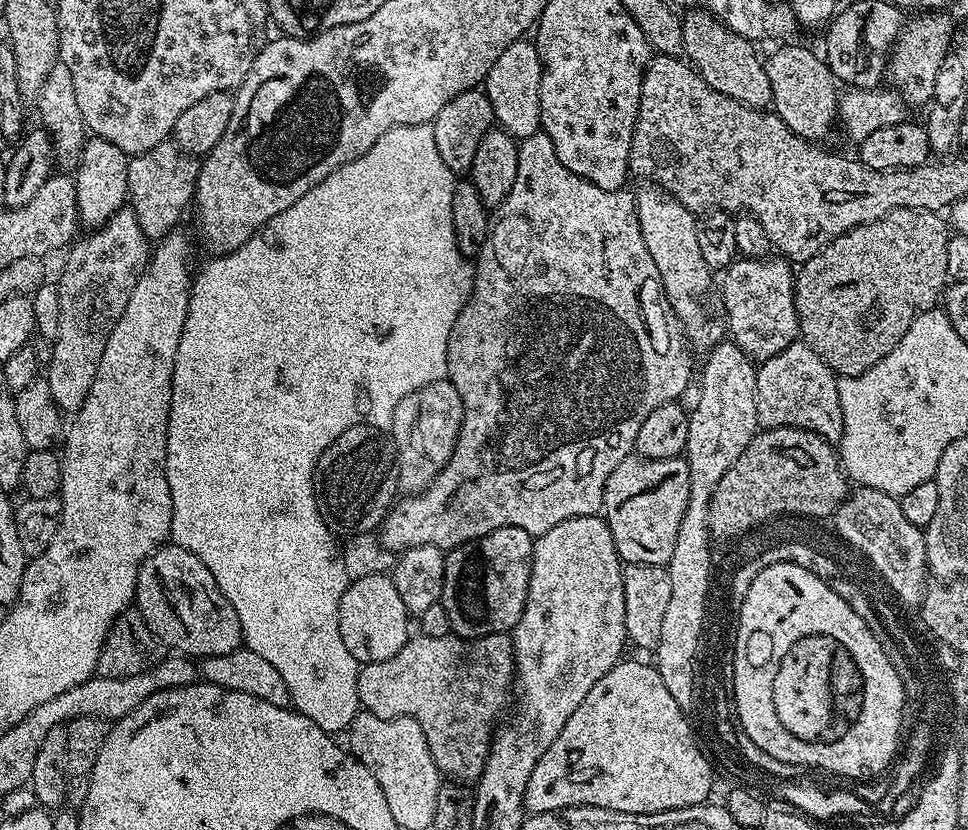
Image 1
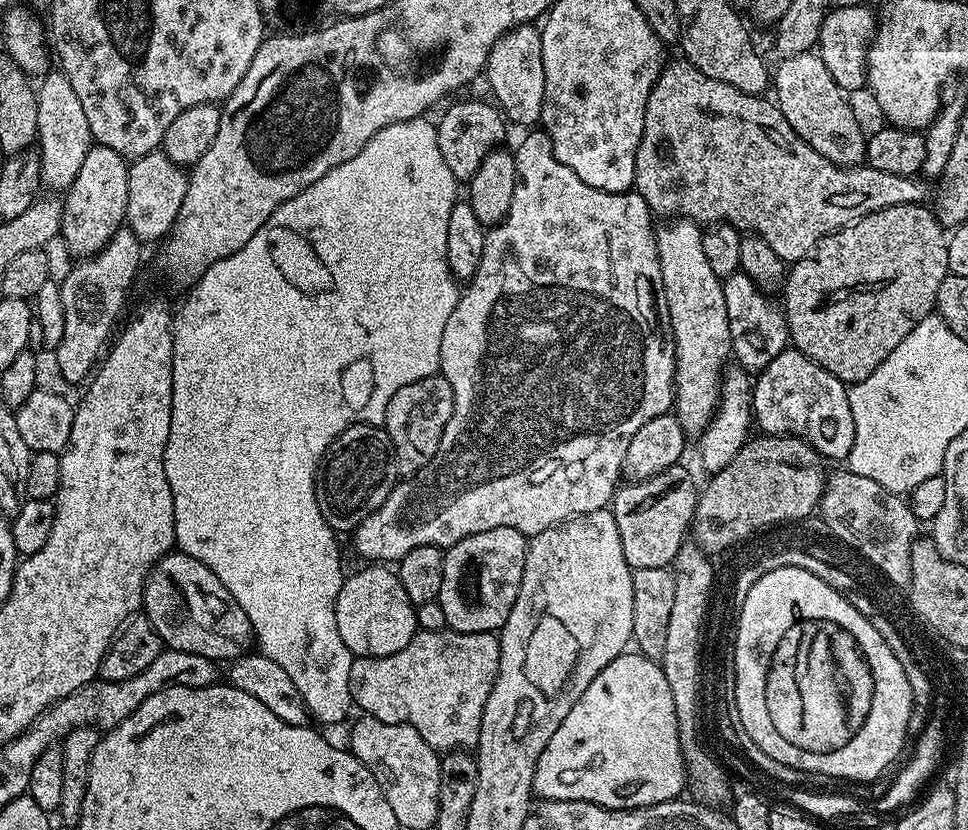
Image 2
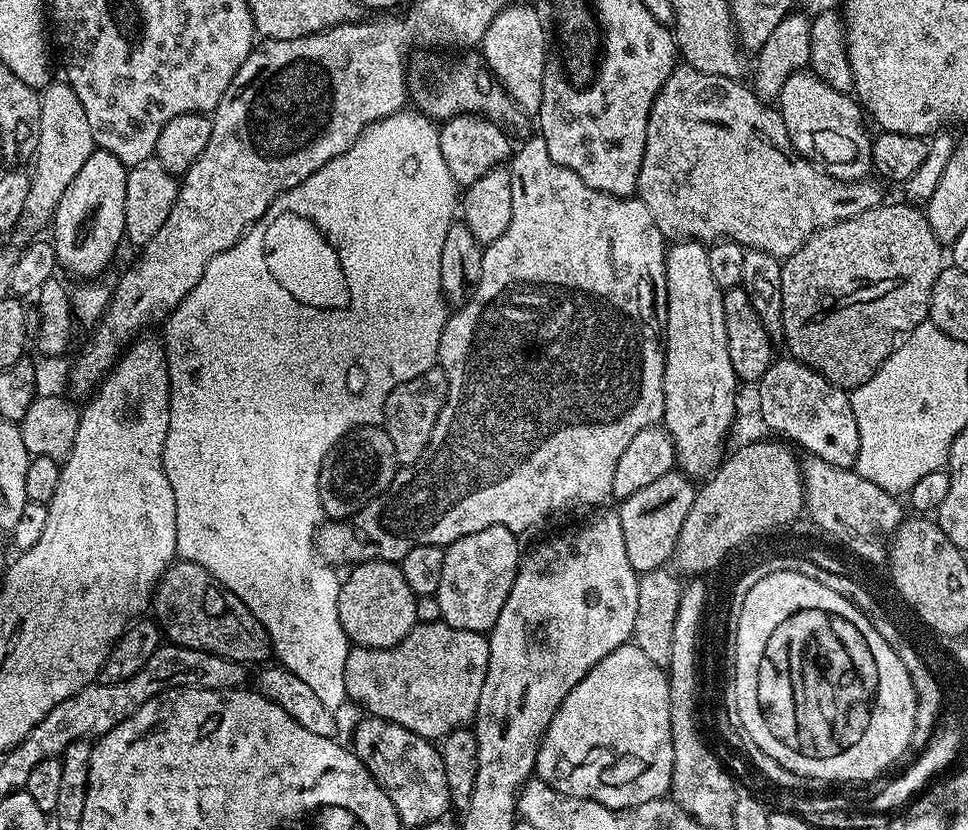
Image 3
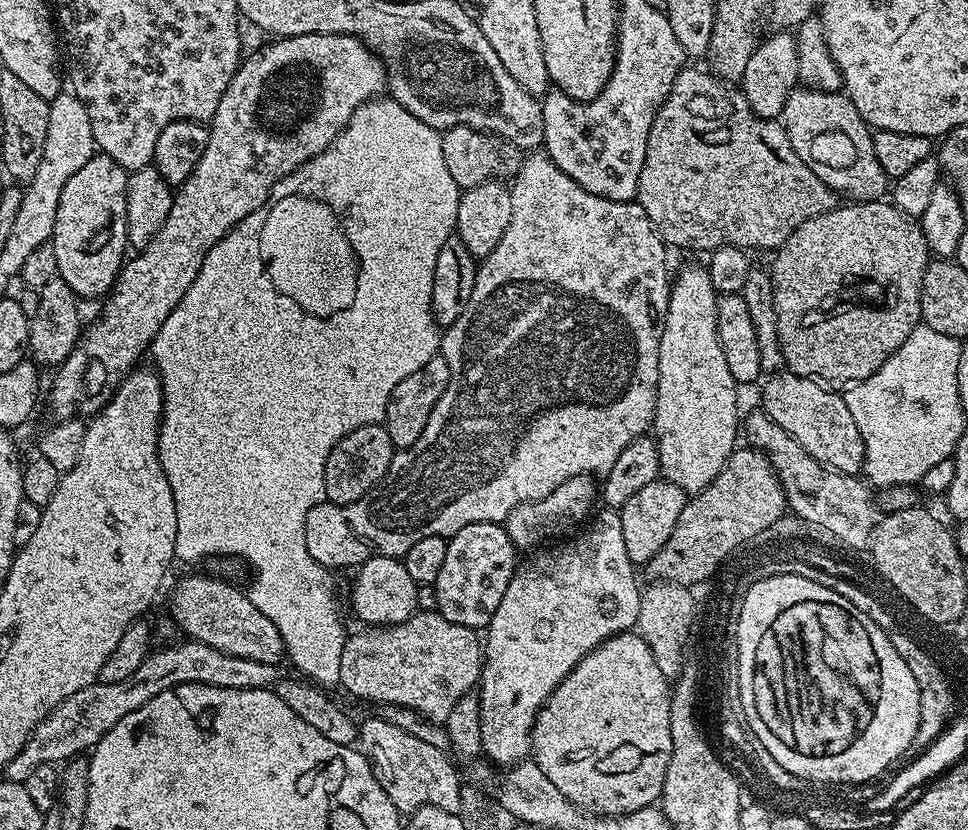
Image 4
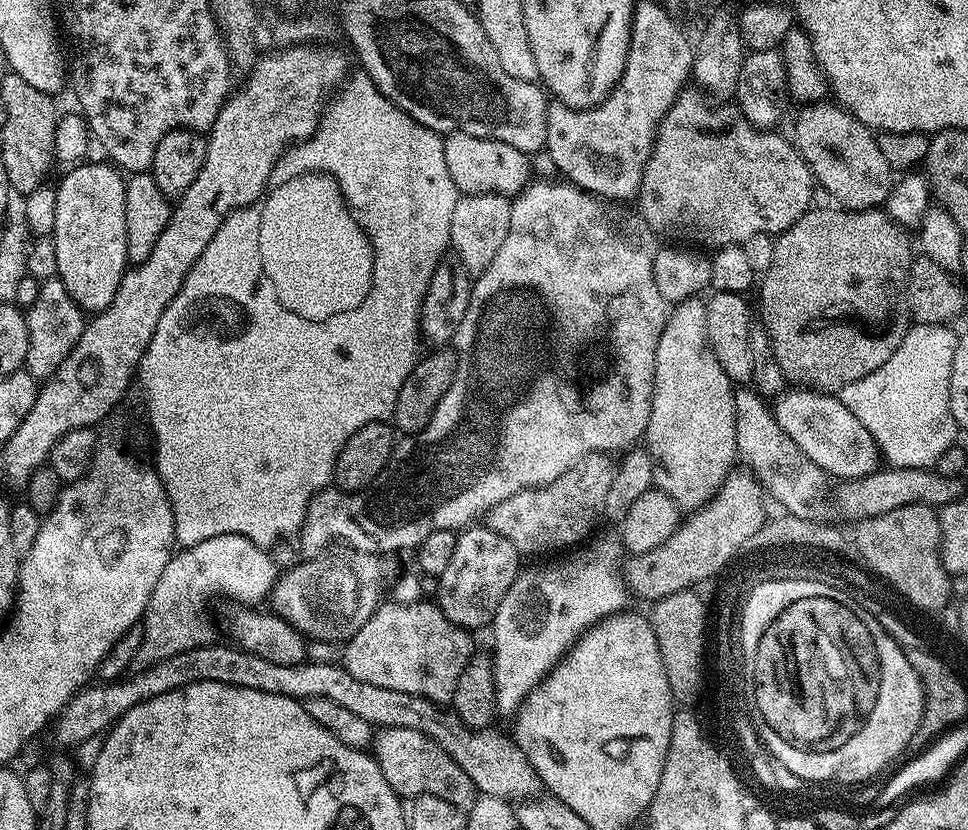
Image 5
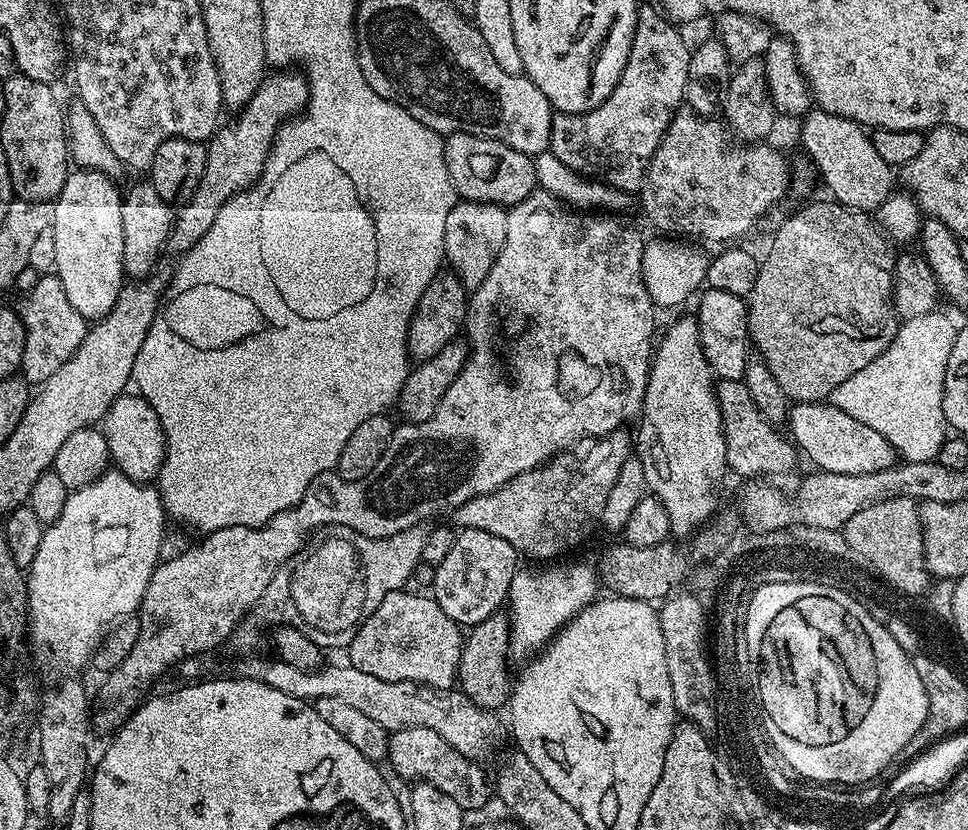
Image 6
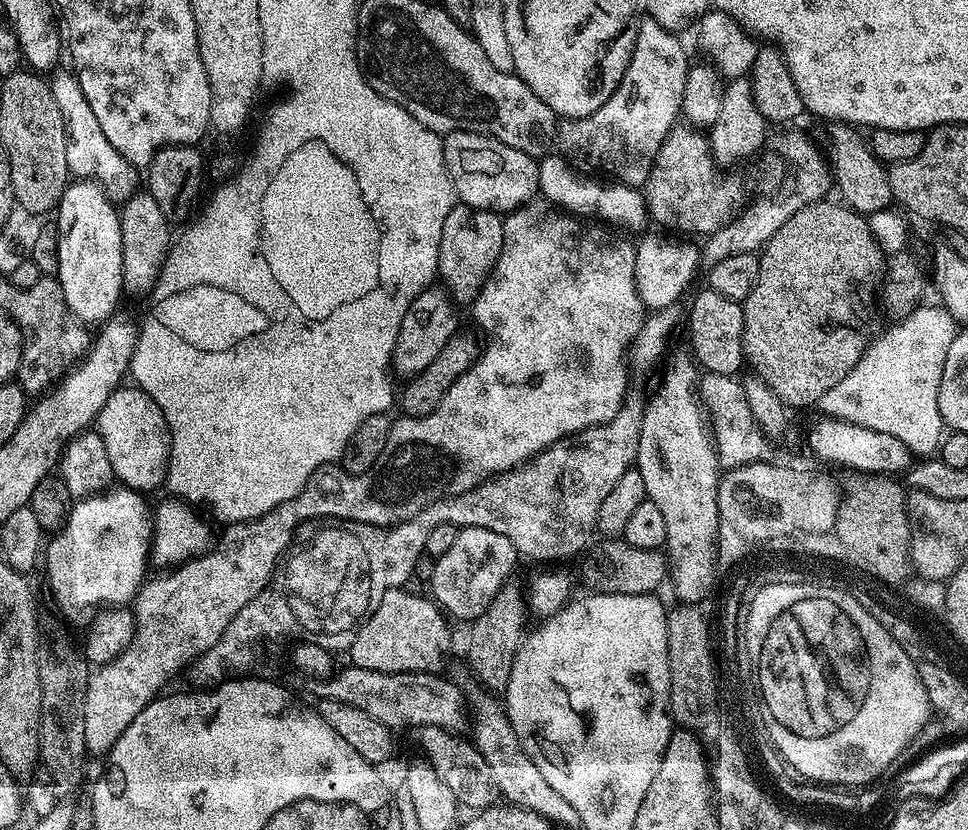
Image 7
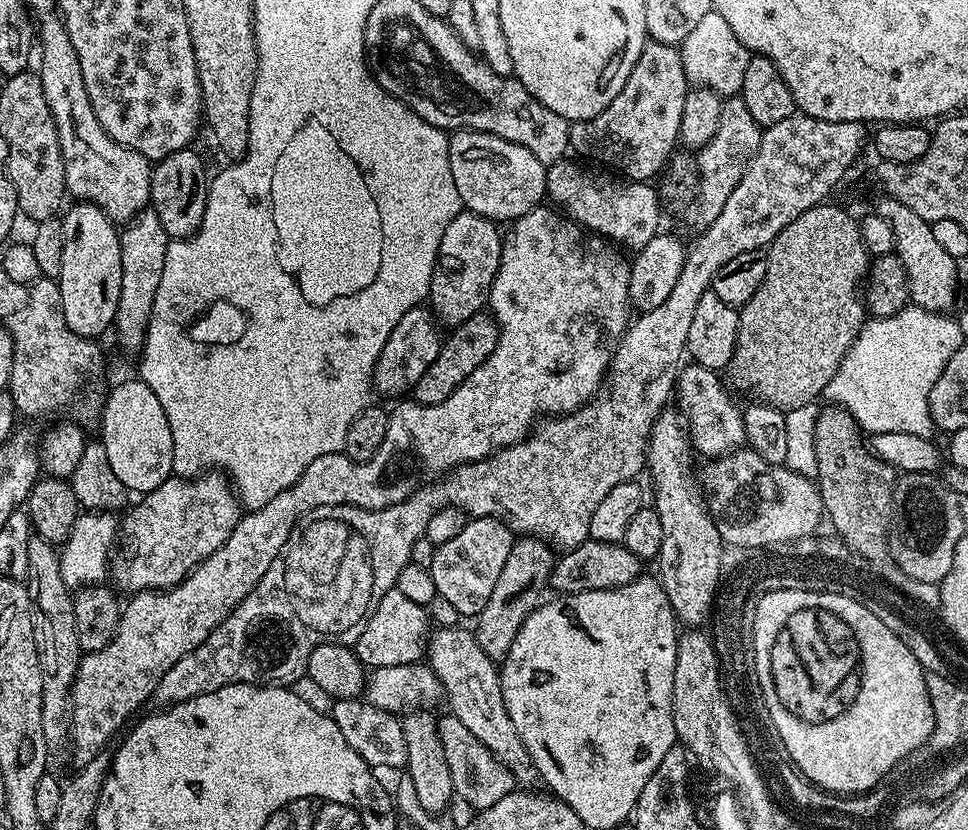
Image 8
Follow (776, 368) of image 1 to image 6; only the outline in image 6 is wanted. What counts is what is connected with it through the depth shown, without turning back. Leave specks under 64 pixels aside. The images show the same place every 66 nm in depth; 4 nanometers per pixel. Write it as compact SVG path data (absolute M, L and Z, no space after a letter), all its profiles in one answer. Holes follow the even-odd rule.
M830 402L793 403L786 428L792 431L790 436L797 449L803 455L805 452L822 472L862 476L878 474L878 470L893 468L898 463L895 446L882 438L878 430L870 430L870 426L858 422L858 418L850 418L850 414L838 410Z

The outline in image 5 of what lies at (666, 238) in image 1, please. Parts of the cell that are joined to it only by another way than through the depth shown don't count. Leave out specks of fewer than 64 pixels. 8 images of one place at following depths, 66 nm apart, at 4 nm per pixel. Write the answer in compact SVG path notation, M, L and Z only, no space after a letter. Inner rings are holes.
M691 298L677 303L667 313L664 329L658 338L658 350L654 362L654 382L650 402L650 422L642 437L654 462L653 485L676 500L681 510L695 510L715 496L724 485L728 473L737 463L736 435L734 434L734 385L731 378L714 358L706 334L706 303Z

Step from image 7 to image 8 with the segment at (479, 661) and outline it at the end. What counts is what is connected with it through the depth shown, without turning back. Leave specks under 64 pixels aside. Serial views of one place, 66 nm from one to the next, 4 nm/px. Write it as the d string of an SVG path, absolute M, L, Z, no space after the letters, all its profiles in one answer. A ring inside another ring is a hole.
M513 539L510 555L506 558L506 566L502 566L502 574L498 574L498 582L494 582L494 590L490 590L490 598L486 602L486 606L474 620L476 642L492 661L503 661L522 626L522 622L533 609L531 603L524 604L523 596L547 581L557 559L557 553L543 540Z

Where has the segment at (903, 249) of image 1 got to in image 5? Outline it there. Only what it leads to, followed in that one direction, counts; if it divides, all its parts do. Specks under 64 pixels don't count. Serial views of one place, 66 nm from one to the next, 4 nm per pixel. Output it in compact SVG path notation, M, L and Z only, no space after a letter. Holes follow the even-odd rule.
M813 206L808 209L807 212L802 214L802 218L798 218L798 222L794 222L794 226L790 226L785 232L779 233L775 237L776 245L772 248L772 257L768 260L768 269L763 269L762 279L758 284L758 292L760 288L760 312L758 308L758 316L762 319L762 326L768 331L768 337L772 343L772 349L774 350L774 358L778 358L778 366L782 366L782 374L785 381L791 382L793 385L801 388L810 388L817 392L827 392L829 394L839 393L840 389L844 388L850 382L858 382L858 378L866 378L866 374L874 374L874 370L878 370L878 366L882 366L882 362L886 362L890 358L890 354L894 354L894 350L898 350L898 346L902 342L904 335L908 333L910 327L910 313L906 307L906 281L908 278L908 271L912 269L912 261L914 259L914 244L908 241L909 233L904 229L901 224L895 224L895 222L888 216L887 212L880 208L863 208L860 212L853 212L847 208L839 206L831 206L832 208L819 208L819 206Z

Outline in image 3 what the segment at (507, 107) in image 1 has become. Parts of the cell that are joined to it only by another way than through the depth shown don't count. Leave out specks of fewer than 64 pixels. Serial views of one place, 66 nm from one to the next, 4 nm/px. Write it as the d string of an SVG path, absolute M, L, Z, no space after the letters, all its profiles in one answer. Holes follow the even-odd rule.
M509 3L508 7L496 15L494 22L490 22L482 41L482 55L496 81L504 87L506 94L515 102L517 108L525 114L539 113L542 102L542 78L550 66L548 40L544 37L544 24L540 21L539 14L528 4Z

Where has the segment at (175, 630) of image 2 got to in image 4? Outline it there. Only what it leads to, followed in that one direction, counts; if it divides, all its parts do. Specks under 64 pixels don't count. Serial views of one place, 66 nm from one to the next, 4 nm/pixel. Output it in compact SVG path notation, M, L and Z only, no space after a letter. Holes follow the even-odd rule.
M188 576L176 584L172 592L172 616L176 624L190 640L201 640L206 646L214 646L214 650L222 650L226 654L234 654L234 658L250 658L253 662L266 662L279 665L285 659L282 634L278 634L278 626L250 602L250 598L240 589L224 580L215 580L212 576Z

